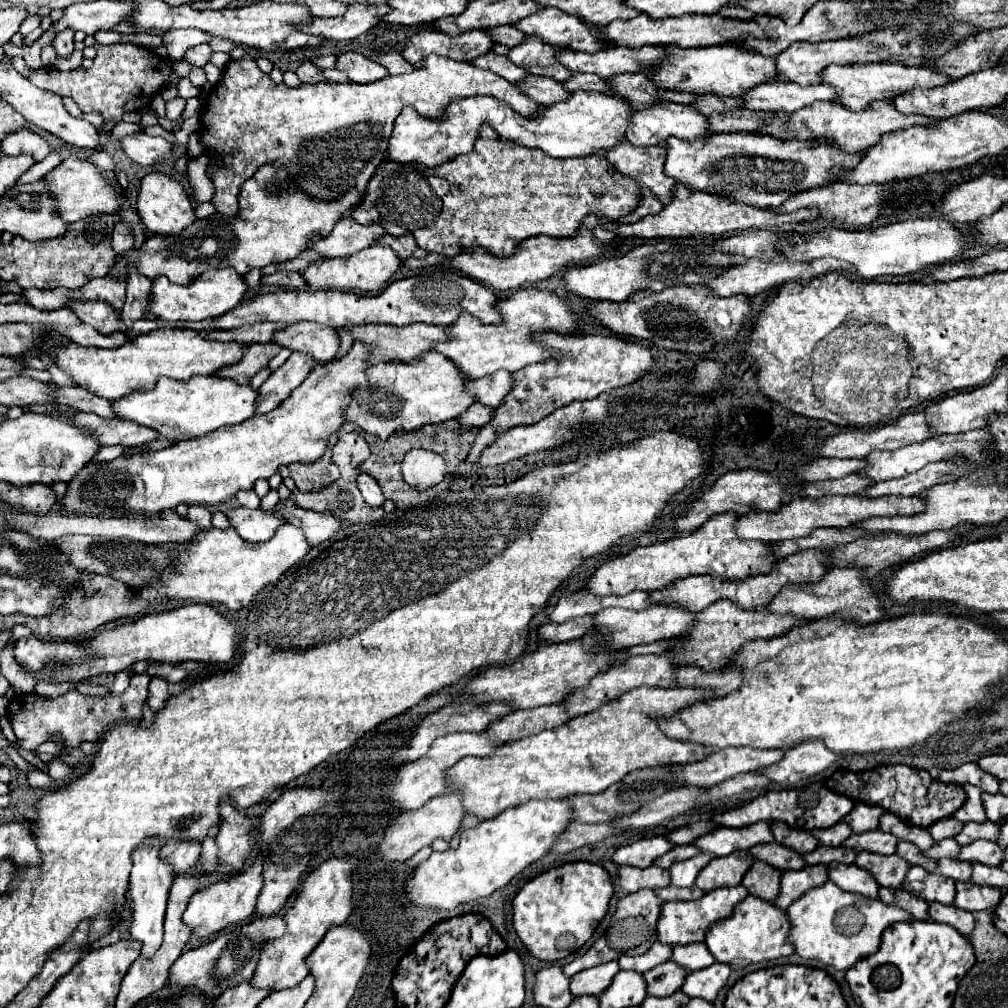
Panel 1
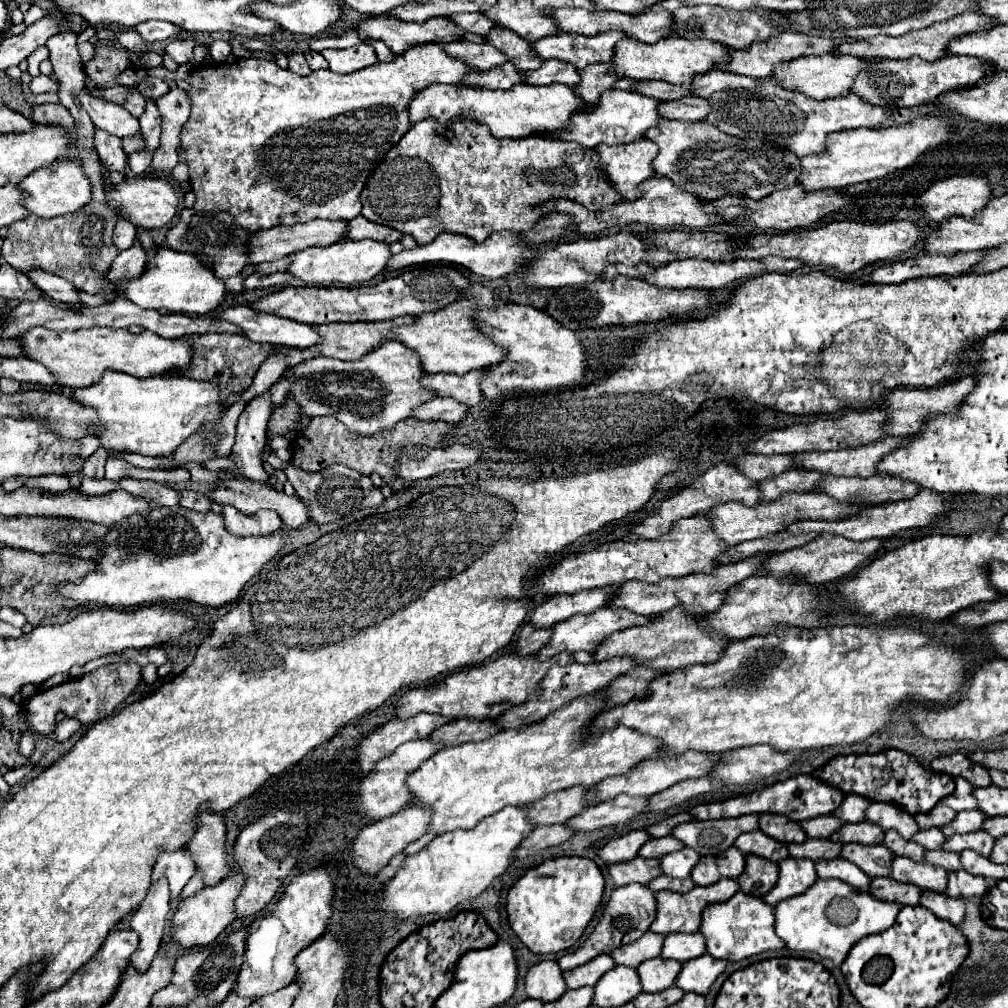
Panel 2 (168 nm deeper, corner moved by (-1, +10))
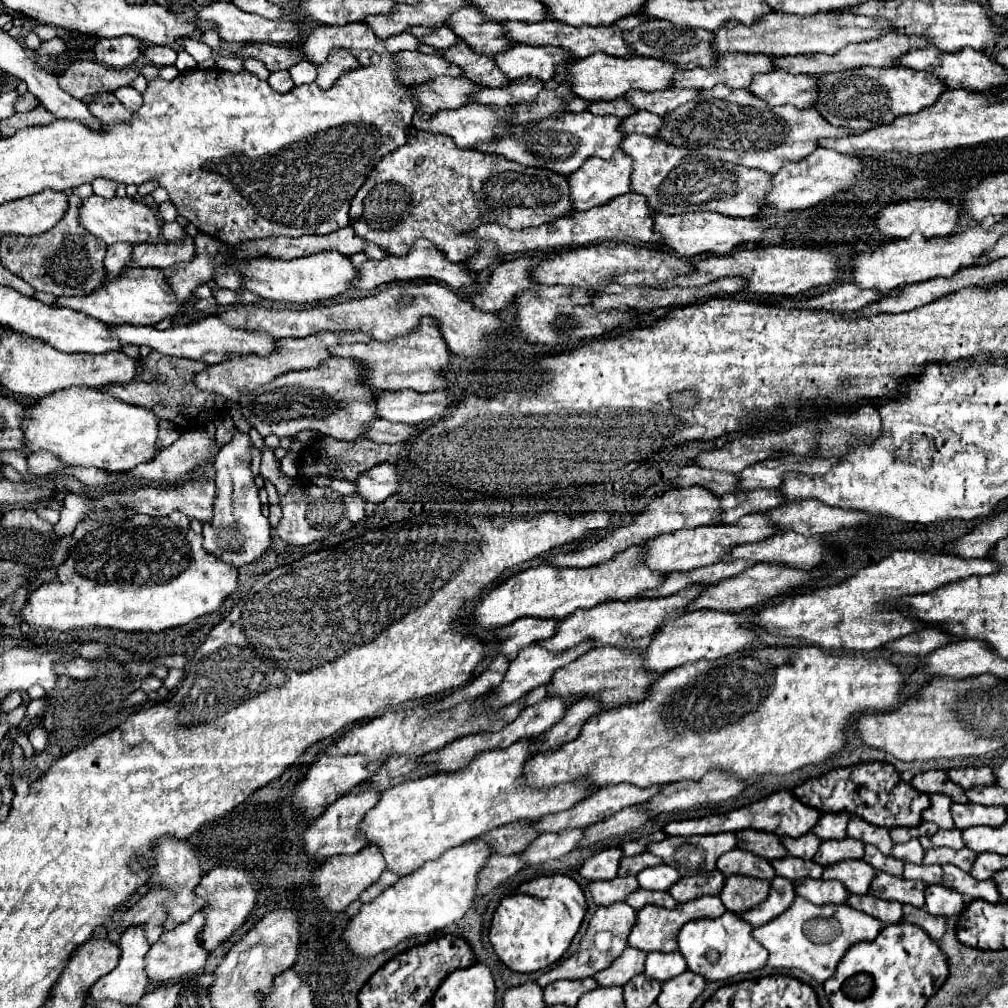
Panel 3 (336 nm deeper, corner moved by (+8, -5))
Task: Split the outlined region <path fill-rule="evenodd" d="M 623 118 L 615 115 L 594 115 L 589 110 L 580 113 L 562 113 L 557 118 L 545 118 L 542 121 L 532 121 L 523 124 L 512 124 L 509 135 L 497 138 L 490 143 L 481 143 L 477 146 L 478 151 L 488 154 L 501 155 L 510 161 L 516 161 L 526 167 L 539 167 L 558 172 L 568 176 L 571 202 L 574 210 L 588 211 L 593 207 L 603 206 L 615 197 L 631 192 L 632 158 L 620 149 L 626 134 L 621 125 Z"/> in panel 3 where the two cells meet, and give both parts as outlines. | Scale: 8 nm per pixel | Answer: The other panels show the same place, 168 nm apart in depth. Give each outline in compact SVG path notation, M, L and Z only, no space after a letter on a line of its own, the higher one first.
M589 110L580 113L562 113L557 118L545 118L523 124L512 124L509 135L490 143L481 143L478 151L501 155L526 167L539 167L568 176L581 167L589 157L611 159L620 148L626 134L621 125L623 118L615 115L594 115Z
M620 148L613 153L611 159L605 160L599 157L586 159L583 165L577 168L577 171L568 175L571 202L573 202L574 210L588 211L593 207L600 207L609 203L615 197L631 192L632 167L632 158Z

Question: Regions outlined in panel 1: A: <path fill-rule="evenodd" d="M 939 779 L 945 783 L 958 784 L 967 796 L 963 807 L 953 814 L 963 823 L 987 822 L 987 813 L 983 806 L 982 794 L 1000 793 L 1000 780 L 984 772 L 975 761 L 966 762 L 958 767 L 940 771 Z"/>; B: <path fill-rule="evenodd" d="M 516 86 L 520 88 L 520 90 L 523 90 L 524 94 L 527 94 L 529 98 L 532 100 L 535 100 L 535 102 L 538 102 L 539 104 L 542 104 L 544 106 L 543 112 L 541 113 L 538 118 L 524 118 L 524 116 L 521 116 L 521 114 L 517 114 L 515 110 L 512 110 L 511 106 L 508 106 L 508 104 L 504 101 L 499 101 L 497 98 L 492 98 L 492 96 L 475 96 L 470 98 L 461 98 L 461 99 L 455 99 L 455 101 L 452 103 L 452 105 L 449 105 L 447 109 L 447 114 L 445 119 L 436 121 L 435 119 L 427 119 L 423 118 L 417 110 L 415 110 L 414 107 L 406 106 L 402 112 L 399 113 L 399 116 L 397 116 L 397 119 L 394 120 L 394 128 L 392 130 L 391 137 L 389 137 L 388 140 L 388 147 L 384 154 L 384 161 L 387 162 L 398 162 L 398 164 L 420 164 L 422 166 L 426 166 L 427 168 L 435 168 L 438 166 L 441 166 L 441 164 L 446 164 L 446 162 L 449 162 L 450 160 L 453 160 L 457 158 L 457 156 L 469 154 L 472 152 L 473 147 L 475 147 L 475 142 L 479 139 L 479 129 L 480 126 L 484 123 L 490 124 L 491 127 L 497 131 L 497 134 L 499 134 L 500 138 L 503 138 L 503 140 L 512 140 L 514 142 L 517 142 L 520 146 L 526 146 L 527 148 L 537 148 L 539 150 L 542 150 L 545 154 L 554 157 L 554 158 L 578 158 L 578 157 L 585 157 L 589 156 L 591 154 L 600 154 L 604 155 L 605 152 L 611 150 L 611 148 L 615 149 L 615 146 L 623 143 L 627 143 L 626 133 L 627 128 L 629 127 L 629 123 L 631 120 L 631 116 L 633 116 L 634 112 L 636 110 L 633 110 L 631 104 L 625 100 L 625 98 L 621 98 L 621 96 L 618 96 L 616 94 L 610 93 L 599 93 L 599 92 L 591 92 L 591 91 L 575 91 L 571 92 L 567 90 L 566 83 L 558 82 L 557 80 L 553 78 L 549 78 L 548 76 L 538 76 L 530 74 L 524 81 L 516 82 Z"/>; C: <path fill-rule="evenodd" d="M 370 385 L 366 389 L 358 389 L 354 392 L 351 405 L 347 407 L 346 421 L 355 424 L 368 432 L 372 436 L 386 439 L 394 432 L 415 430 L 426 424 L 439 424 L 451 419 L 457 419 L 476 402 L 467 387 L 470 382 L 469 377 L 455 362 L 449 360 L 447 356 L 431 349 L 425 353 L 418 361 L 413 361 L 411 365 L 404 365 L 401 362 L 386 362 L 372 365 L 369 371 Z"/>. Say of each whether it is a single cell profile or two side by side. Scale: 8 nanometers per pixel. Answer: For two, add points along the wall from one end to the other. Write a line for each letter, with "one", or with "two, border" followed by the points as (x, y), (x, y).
A: two, border (961, 786), (970, 783), (978, 786), (984, 792)
B: two, border (572, 93), (566, 100), (544, 106)
C: one

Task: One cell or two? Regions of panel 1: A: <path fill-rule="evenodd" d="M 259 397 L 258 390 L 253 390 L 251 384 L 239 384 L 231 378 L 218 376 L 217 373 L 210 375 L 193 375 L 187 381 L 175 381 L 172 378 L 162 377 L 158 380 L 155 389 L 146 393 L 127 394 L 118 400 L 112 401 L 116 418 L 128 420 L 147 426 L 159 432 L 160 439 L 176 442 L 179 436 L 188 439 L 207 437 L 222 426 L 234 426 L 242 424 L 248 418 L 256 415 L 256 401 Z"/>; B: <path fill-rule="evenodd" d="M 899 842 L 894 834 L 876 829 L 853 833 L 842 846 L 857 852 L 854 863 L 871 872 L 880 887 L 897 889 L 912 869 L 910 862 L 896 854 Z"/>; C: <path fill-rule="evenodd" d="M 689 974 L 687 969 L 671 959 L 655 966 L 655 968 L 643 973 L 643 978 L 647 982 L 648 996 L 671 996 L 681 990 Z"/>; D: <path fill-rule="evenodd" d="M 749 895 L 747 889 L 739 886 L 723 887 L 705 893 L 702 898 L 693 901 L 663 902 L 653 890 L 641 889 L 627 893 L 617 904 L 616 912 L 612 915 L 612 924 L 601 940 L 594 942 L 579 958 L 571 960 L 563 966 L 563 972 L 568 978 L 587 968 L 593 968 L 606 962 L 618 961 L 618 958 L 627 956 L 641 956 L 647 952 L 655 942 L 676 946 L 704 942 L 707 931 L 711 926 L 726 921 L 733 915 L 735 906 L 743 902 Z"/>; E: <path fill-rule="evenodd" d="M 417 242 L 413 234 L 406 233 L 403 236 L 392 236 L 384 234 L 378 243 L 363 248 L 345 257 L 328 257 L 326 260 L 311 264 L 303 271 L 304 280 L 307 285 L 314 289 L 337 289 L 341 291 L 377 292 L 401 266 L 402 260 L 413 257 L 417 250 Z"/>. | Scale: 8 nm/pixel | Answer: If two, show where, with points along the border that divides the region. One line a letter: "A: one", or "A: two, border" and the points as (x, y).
A: one
B: two, border (857, 853), (861, 850), (873, 851), (879, 854), (895, 853)
C: one
D: two, border (664, 902), (656, 923), (658, 940)
E: two, border (379, 242), (388, 245), (401, 260)

